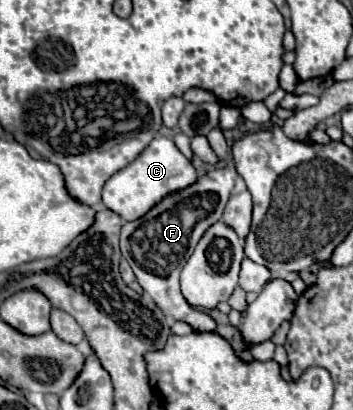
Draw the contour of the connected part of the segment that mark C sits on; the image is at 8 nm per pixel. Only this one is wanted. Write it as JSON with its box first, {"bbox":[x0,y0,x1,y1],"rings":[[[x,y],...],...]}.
{"bbox":[102,136,198,222],"rings":[[[156,136],[148,148],[126,168],[116,172],[102,190],[102,202],[108,210],[116,212],[122,220],[132,222],[142,218],[150,208],[154,208],[158,202],[162,202],[168,194],[174,194],[178,190],[184,190],[192,186],[198,180],[198,174],[188,158],[182,156],[182,152],[176,148],[176,144],[166,136]]]}

